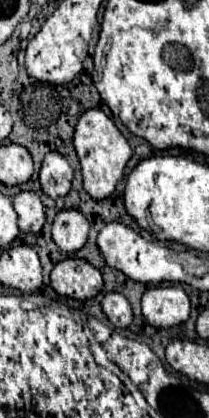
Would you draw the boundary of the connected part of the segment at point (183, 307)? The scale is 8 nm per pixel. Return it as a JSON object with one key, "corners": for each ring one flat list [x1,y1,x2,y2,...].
{"corners":[[151,287,141,299,143,317,153,327,173,327,189,319,189,297,181,287]]}

